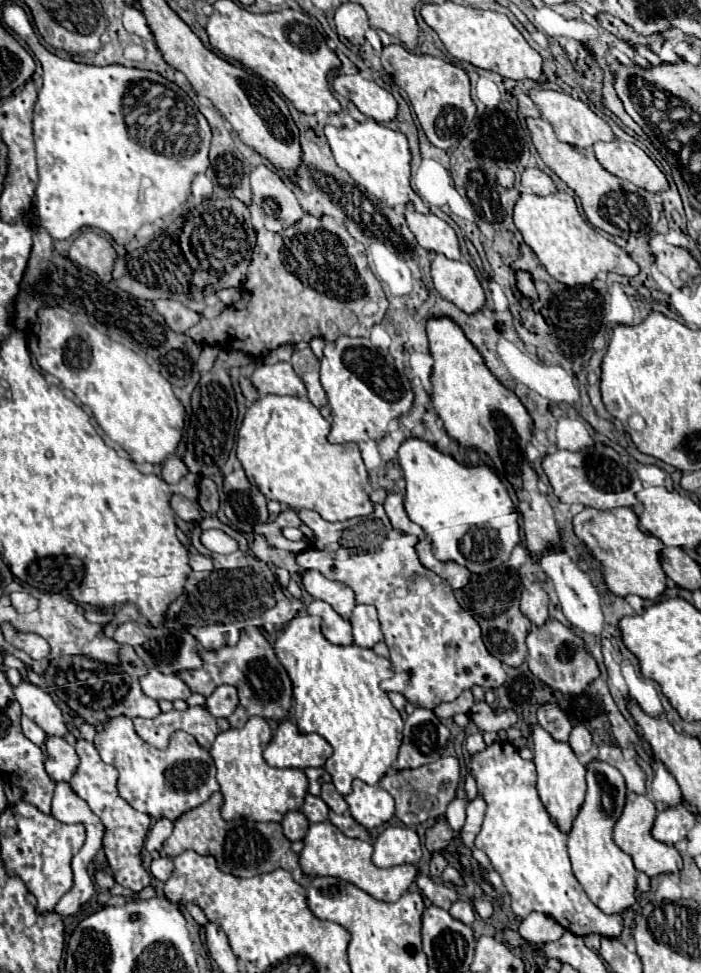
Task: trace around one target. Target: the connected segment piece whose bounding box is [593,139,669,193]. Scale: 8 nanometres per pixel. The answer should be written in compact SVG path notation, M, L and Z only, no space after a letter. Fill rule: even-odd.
M613 139L609 143L599 141L593 145L593 153L601 167L619 179L627 179L649 193L661 193L669 189L665 175L635 143L625 143L621 139Z

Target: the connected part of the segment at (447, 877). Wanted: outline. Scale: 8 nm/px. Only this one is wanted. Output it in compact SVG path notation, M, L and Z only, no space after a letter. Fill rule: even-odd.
M448 865L443 871L441 878L446 882L456 886L461 886L464 884L464 881L460 873L451 865Z

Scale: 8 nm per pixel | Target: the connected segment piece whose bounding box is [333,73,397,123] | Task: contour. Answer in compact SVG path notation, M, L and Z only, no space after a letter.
M335 75L333 89L349 99L363 115L375 119L377 123L393 121L397 115L395 97L379 87L375 81L363 79L361 75Z

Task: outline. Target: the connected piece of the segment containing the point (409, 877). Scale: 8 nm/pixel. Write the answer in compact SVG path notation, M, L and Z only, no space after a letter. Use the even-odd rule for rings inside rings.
M329 821L311 823L307 835L303 837L303 851L299 853L299 865L301 865L303 873L309 877L321 877L321 875L339 877L347 883L353 883L355 887L359 887L361 891L369 893L371 897L375 897L379 901L393 903L415 881L417 869L413 865L397 865L397 867L389 867L389 869L379 869L371 863L371 853L373 853L371 843L345 837L337 827L333 827L333 823L329 823Z

